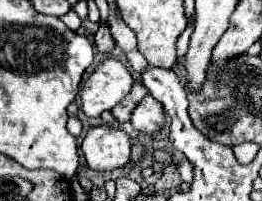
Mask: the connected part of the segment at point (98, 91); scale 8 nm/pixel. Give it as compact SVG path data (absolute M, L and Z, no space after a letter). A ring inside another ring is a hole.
M115 56L105 58L95 72L87 78L81 92L81 110L87 116L101 116L103 110L111 110L133 88L133 76L129 68Z

